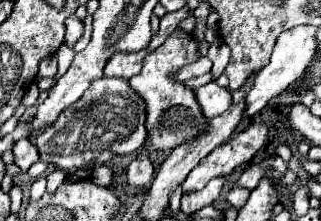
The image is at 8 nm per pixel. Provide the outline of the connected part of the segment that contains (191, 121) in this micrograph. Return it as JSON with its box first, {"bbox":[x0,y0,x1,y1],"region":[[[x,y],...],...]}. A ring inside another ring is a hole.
{"bbox":[130,31,208,151],"region":[[[174,31],[154,53],[150,53],[144,59],[142,71],[130,79],[132,89],[138,95],[142,95],[142,99],[146,101],[146,107],[148,107],[146,129],[148,129],[148,141],[152,143],[154,149],[170,151],[170,149],[178,147],[180,143],[196,137],[202,129],[208,127],[208,121],[200,111],[194,91],[190,91],[182,83],[174,83],[170,79],[170,73],[178,71],[180,67],[184,67],[186,63],[192,63],[192,61],[198,61],[198,43],[196,43],[194,35]]]}

